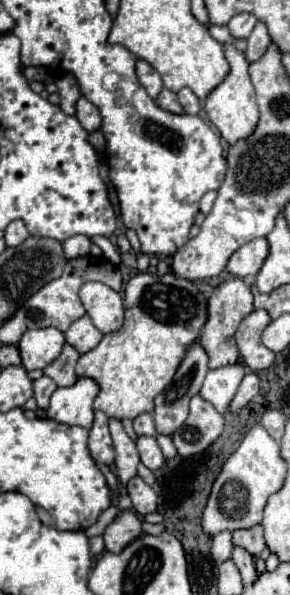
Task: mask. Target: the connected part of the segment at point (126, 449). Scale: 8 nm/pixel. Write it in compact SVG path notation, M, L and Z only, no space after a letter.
M109 418L109 430L111 430L113 446L115 446L115 470L121 484L126 487L127 480L131 480L137 474L139 452L135 448L135 442L125 434L117 418Z

